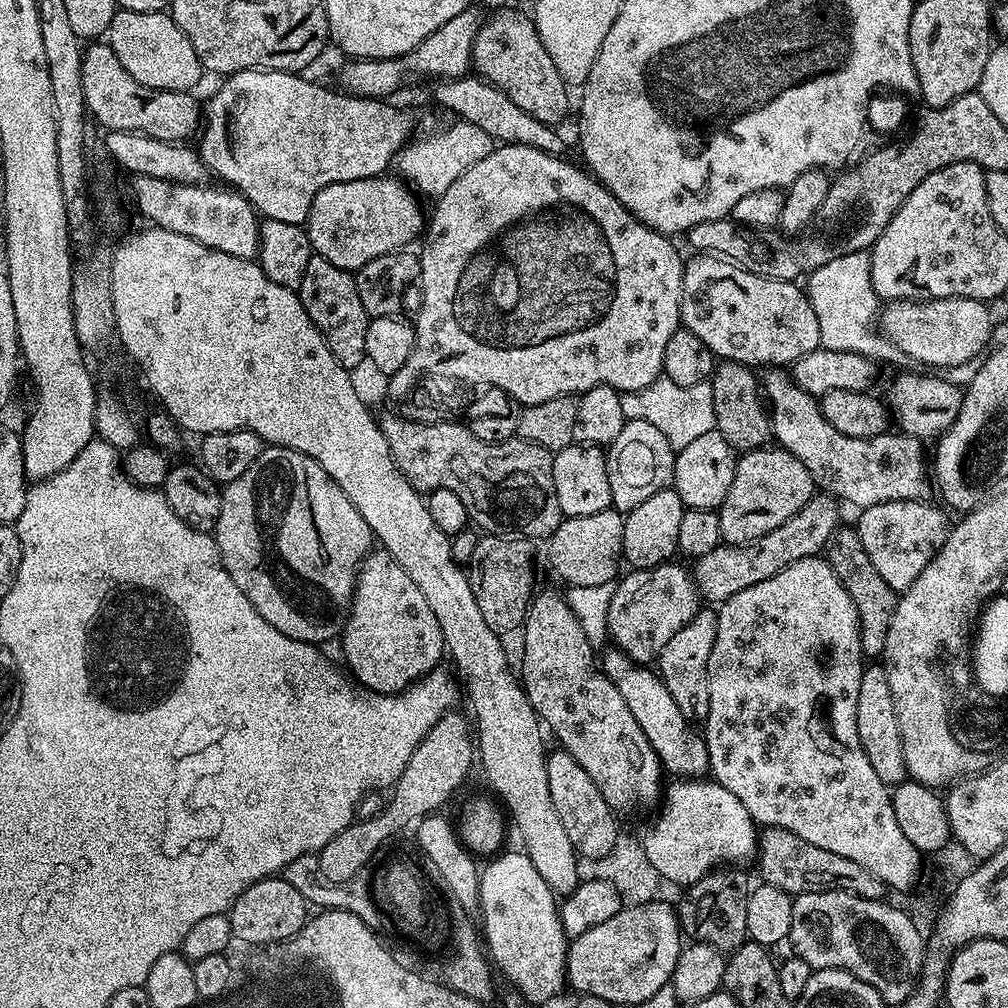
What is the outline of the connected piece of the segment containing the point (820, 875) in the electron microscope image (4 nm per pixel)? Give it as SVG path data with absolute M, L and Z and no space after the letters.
M765 827L758 836L758 861L760 860L759 879L766 884L773 884L783 892L799 894L813 890L826 892L849 892L867 900L884 900L886 886L866 866L858 866L850 858L842 858L842 854L833 854L831 850L822 850L822 846L814 846L806 842L806 838L798 838L790 830Z

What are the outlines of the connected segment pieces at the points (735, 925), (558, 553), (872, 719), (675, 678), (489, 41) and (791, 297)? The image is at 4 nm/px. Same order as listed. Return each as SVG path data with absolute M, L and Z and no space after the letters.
M713 870L708 875L687 889L688 896L692 899L692 928L696 931L695 939L702 944L714 946L720 952L731 954L748 940L746 930L746 902L750 891L748 876L744 870Z
M613 507L598 514L569 516L561 519L558 530L547 537L548 560L553 570L565 580L565 585L602 586L602 582L615 581L621 571L623 537L624 516Z
M872 662L862 674L862 682L858 686L858 738L862 738L862 746L870 758L870 766L874 766L878 778L889 786L904 783L908 776L906 758L902 754L902 734L898 730L898 718L894 714L894 698L890 694L890 682L886 682L886 670L883 663Z
M701 607L699 612L690 618L666 642L662 654L658 658L658 675L663 680L666 690L674 696L674 702L678 702L678 710L686 719L693 722L703 722L708 719L710 710L710 686L708 685L708 663L710 662L710 650L714 650L714 638L718 638L718 618L711 607Z
M504 8L481 23L472 47L472 68L475 75L494 85L514 106L522 106L526 114L538 118L538 122L560 126L568 116L569 85L564 83L554 58L546 54L542 38L538 38L536 21L527 11Z
M696 254L685 263L682 278L682 302L680 318L683 327L689 328L706 346L710 346L713 356L720 360L737 360L739 364L785 364L791 366L798 358L810 354L820 347L818 338L818 318L810 306L805 289L791 280L773 280L771 276L761 276L759 272L749 272L747 268L732 263L727 258Z

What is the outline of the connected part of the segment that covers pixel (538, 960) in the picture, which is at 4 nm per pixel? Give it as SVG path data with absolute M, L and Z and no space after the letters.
M507 852L489 859L480 874L479 911L484 912L482 936L491 963L504 971L505 978L512 983L509 985L529 1005L536 1006L565 991L570 938L562 930L557 897L542 874L534 870L528 853Z

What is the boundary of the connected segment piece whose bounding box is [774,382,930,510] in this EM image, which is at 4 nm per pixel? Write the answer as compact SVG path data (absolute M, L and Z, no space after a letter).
M785 383L784 396L776 400L777 416L774 416L774 440L779 447L784 448L798 462L810 470L810 478L813 485L821 493L827 494L845 505L853 504L856 510L863 510L870 506L878 506L882 502L894 502L895 500L924 500L930 492L930 464L924 460L924 448L921 437L897 435L897 440L892 434L873 436L871 440L859 440L850 438L846 434L838 434L830 422L820 412L820 405L817 397L809 392L804 392L797 388L795 384Z

